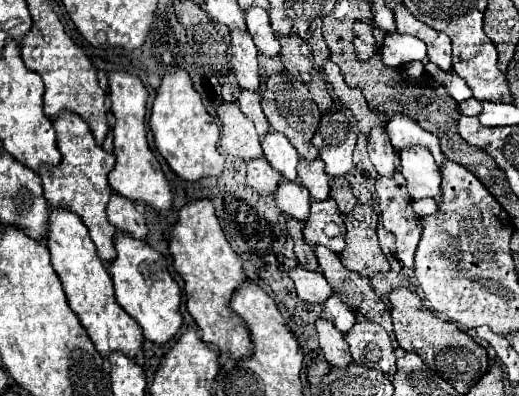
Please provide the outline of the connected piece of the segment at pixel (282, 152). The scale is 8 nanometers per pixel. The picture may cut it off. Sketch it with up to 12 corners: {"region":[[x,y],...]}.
{"region":[[270,130],[264,156],[286,180],[296,180],[300,156],[286,136]]}

